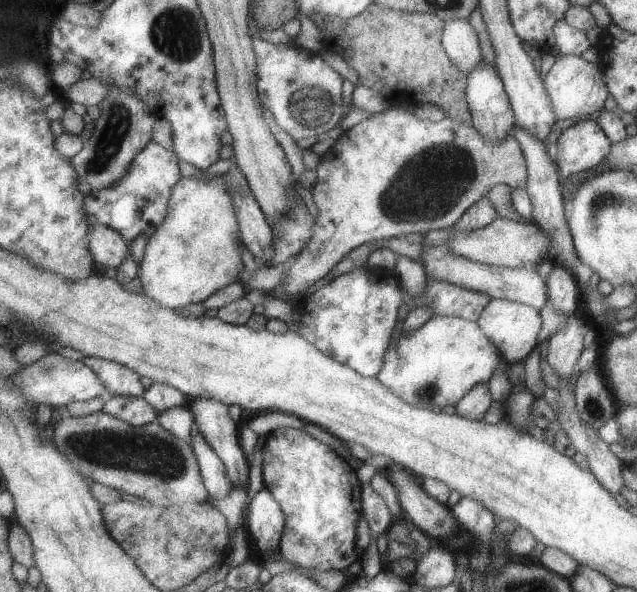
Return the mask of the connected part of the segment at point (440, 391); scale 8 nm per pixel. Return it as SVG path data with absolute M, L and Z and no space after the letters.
M434 315L426 324L419 326L411 333L404 335L403 332L398 340L394 337L389 340L382 368L375 377L398 398L413 407L432 409L438 406L442 409L444 406L456 406L457 402L471 388L474 388L476 383L488 383L492 372L499 365L508 366L498 349L483 333L477 321L452 315Z

